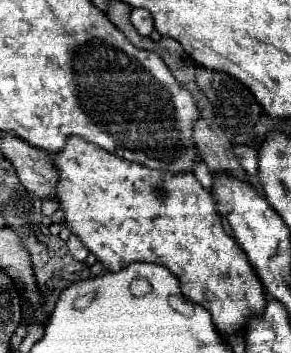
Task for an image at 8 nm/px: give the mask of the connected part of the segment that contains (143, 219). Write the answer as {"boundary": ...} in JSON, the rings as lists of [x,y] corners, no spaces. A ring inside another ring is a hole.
{"boundary":[[[66,137],[64,149],[50,153],[52,165],[58,171],[56,199],[64,211],[64,227],[76,235],[82,245],[96,255],[106,271],[120,271],[134,261],[156,263],[170,269],[178,279],[186,299],[206,307],[212,315],[216,329],[230,337],[234,331],[244,329],[250,315],[260,315],[266,305],[264,285],[252,269],[246,253],[236,239],[224,233],[220,215],[216,213],[210,193],[200,185],[194,173],[164,173],[148,169],[132,161],[124,161],[82,137]]]}

